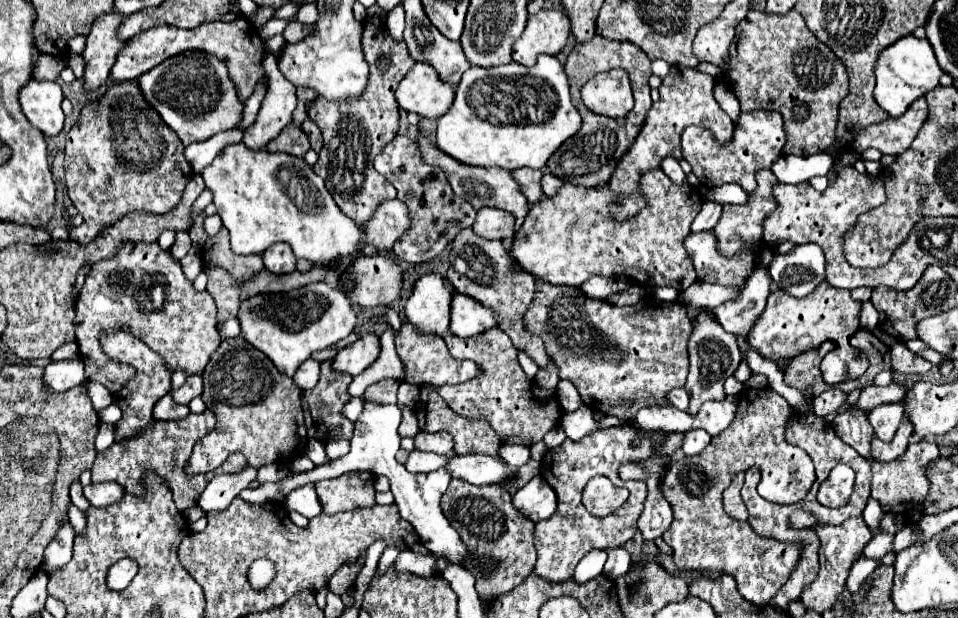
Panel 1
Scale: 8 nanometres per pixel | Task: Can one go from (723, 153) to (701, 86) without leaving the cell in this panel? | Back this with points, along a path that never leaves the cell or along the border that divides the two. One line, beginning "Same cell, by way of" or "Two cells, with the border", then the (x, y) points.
Two cells, with the border (683, 157), (680, 144), (681, 135), (688, 126), (696, 125), (706, 128), (706, 130), (714, 133), (719, 143), (726, 143), (733, 136), (735, 121)

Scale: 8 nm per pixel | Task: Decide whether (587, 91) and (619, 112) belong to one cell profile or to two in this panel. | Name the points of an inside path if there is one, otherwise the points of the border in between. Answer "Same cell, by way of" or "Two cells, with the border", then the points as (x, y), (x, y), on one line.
Same cell, by way of (619, 102)

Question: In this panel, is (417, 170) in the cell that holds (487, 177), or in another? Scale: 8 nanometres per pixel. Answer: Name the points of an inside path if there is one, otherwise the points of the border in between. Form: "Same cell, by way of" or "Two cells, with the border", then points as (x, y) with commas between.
Two cells, with the border (417, 142), (423, 161), (426, 161), (426, 164), (441, 168), (446, 173), (454, 194), (467, 200), (477, 210)

